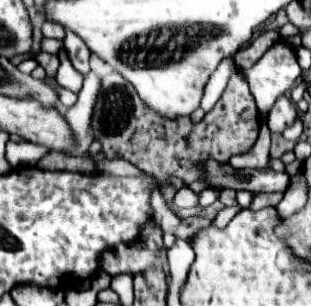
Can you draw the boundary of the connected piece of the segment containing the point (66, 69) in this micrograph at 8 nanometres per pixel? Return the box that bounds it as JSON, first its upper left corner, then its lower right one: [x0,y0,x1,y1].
[56,47,82,93]

